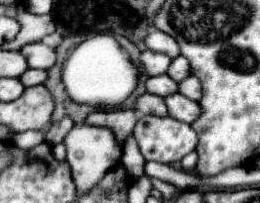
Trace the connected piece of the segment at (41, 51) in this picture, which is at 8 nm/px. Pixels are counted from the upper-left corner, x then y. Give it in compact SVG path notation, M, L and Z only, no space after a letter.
M33 42L33 44L25 44L21 50L19 50L29 68L41 68L41 70L49 70L53 64L55 64L55 50L41 44L41 42Z

